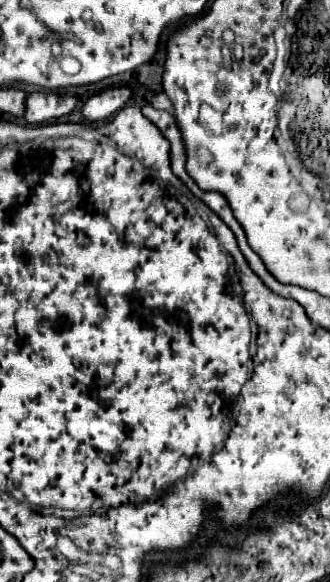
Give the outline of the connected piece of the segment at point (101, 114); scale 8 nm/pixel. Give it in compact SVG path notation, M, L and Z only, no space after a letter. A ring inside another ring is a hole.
M126 86L118 88L108 88L96 96L92 96L84 106L82 106L82 116L90 122L102 122L116 114L128 100L132 92Z

